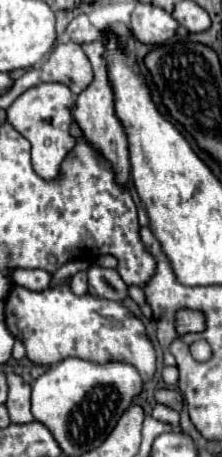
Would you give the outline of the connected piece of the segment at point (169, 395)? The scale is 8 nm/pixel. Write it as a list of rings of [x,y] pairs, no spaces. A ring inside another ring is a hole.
[[[161,388],[161,390],[157,390],[157,392],[155,392],[155,400],[157,400],[159,404],[165,404],[165,406],[177,410],[177,412],[181,412],[181,408],[183,408],[183,396],[181,396],[177,390],[171,390],[171,388]]]

